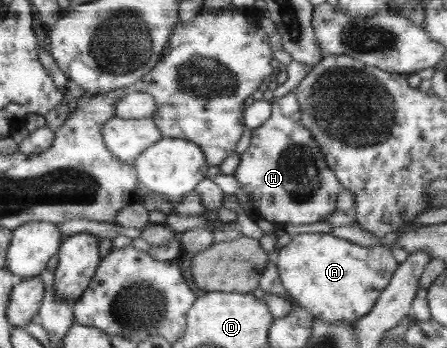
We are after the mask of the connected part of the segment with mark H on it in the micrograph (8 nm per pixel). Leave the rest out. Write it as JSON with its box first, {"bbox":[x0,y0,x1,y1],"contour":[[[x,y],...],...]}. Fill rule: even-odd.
{"bbox":[233,91,344,227],"contour":[[[294,91],[273,98],[270,117],[251,134],[250,145],[239,155],[240,164],[233,174],[251,198],[249,205],[275,224],[296,227],[301,223],[326,221],[326,216],[336,211],[336,200],[344,189],[328,168],[310,130],[302,125]]]}

